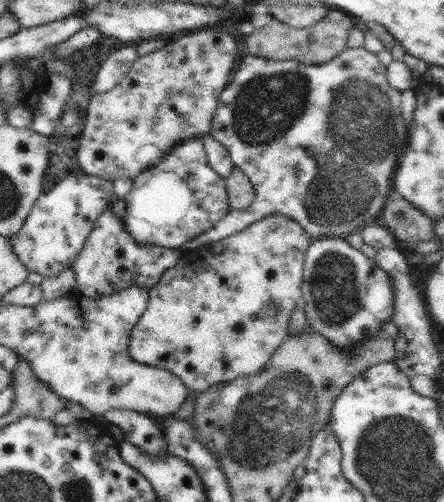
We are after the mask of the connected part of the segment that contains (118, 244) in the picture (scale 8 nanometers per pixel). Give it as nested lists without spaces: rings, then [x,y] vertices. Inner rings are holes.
[[[106,209],[96,219],[83,249],[73,264],[76,292],[80,296],[99,299],[106,295],[115,295],[132,287],[150,290],[164,274],[167,268],[177,263],[182,253],[178,249],[167,249],[159,246],[141,247],[134,242],[129,232],[125,231],[123,222]]]

